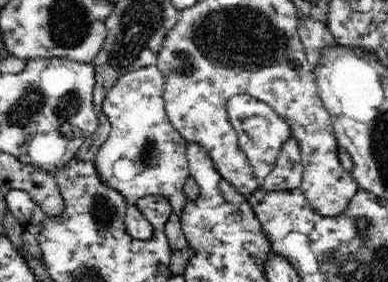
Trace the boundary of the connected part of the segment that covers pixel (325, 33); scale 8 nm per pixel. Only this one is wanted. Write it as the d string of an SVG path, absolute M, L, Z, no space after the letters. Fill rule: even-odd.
M311 16L302 17L298 20L298 35L304 46L304 53L308 57L308 63L315 65L318 60L318 53L326 45L335 44L336 40L328 29L328 24L319 22Z

